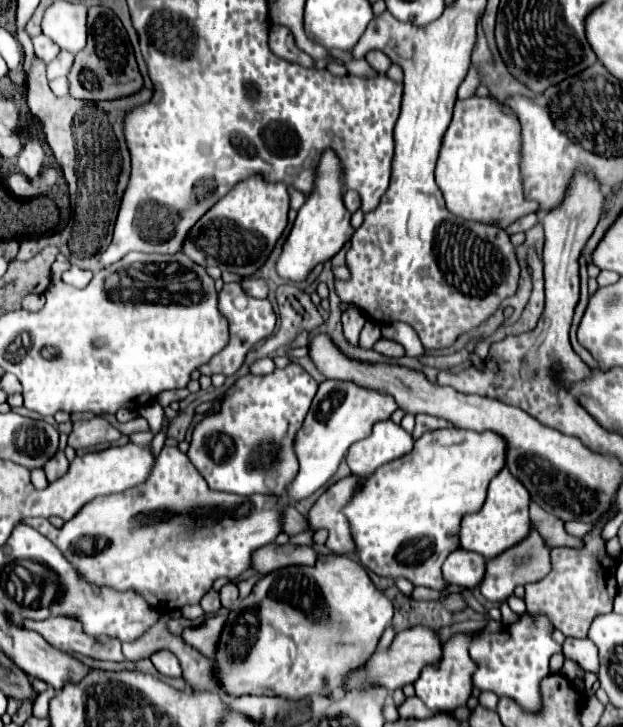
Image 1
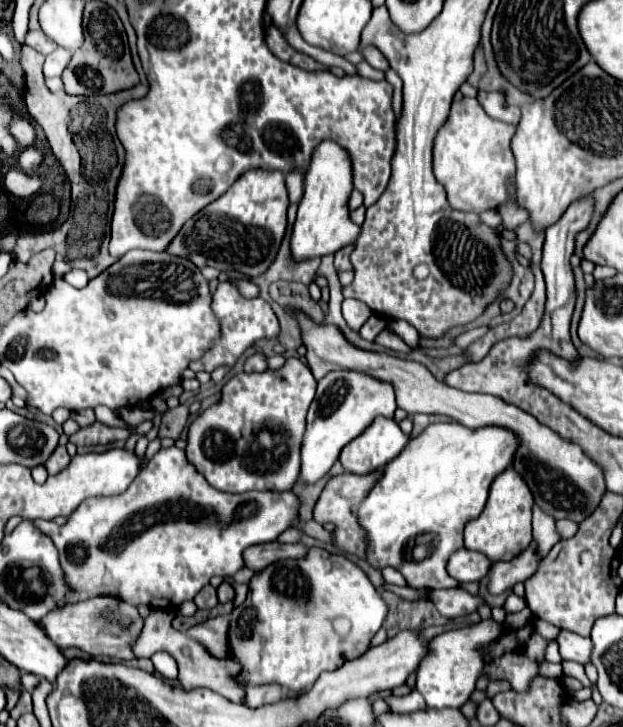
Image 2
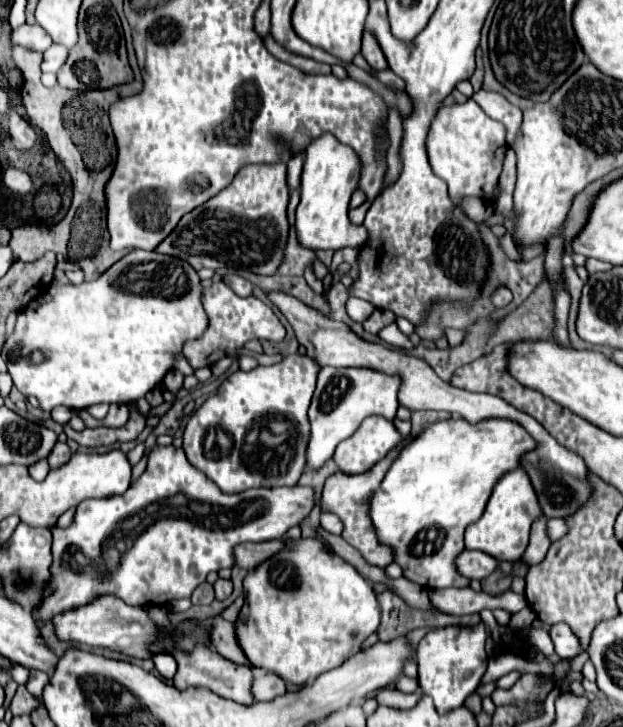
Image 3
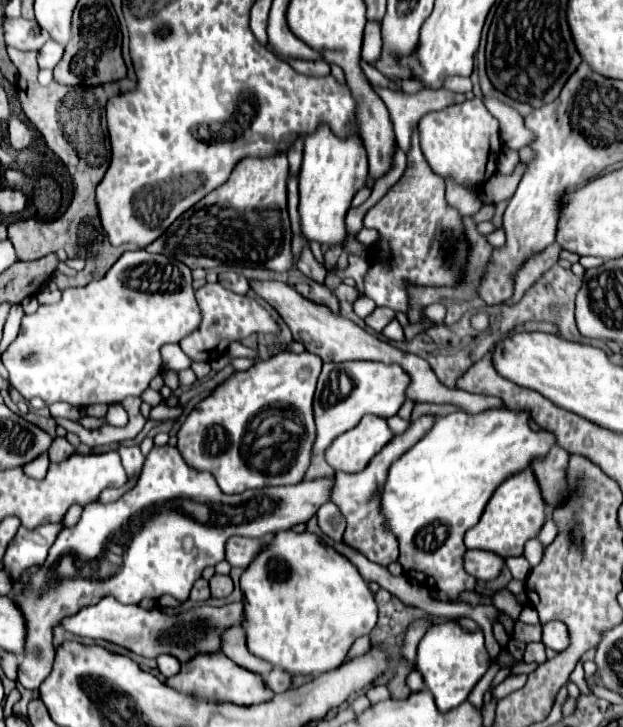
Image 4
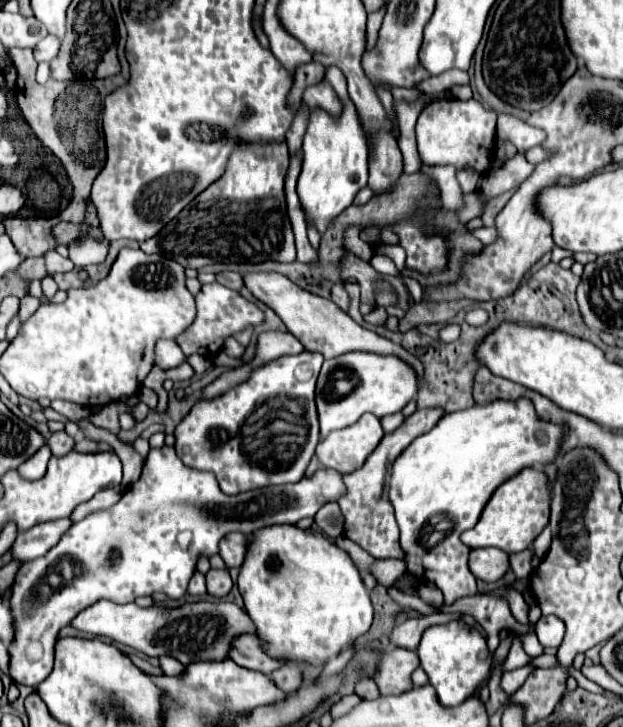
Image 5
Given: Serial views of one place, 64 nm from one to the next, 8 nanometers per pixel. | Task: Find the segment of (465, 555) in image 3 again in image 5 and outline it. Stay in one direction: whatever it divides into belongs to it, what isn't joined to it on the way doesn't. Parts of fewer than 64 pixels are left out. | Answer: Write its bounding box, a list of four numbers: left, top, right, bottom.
[470,548,508,582]

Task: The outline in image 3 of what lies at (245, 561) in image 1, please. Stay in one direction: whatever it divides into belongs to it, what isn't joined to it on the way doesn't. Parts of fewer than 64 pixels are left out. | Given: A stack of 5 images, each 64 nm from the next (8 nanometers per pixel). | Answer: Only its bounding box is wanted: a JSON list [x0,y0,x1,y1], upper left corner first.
[32,446,316,622]

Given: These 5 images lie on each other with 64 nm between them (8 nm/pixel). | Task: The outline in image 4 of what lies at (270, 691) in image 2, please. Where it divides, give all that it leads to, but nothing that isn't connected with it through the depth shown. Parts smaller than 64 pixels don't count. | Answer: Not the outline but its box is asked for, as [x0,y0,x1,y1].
[264,668,292,694]

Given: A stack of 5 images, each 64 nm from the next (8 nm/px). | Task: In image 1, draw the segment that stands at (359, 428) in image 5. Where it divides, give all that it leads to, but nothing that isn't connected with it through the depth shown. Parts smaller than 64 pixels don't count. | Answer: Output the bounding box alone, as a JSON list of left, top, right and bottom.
[346,420,414,476]

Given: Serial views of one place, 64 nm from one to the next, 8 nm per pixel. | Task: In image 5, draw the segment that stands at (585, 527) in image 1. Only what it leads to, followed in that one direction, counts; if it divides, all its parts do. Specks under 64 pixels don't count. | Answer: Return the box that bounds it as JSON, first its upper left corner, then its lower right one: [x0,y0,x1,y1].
[534,528,550,558]

